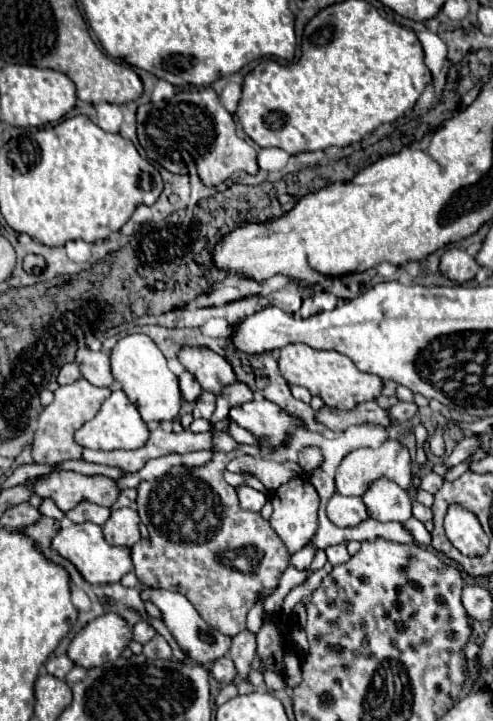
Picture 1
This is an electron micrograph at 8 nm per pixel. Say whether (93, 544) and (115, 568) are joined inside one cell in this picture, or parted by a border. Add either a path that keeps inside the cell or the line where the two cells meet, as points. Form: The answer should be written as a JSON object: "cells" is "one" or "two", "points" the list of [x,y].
{"cells":"one","points":[[101,558]]}

